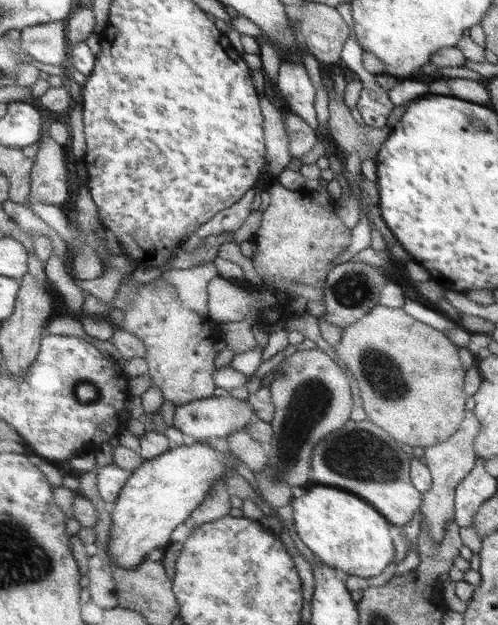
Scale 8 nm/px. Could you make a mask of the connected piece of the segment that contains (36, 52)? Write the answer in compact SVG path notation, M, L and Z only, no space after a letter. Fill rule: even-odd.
M63 21L26 27L20 31L18 48L41 64L64 66L68 42L63 32Z

